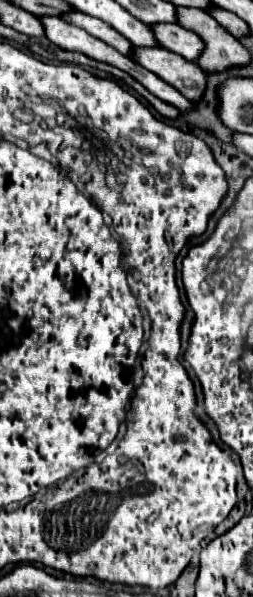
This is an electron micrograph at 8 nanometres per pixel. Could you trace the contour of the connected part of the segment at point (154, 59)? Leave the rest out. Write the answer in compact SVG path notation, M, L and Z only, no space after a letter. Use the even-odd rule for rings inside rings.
M136 48L132 60L160 76L188 100L198 102L204 96L206 72L196 62L188 62L180 54L174 54L166 48ZM190 82L194 82L196 86L190 88Z

